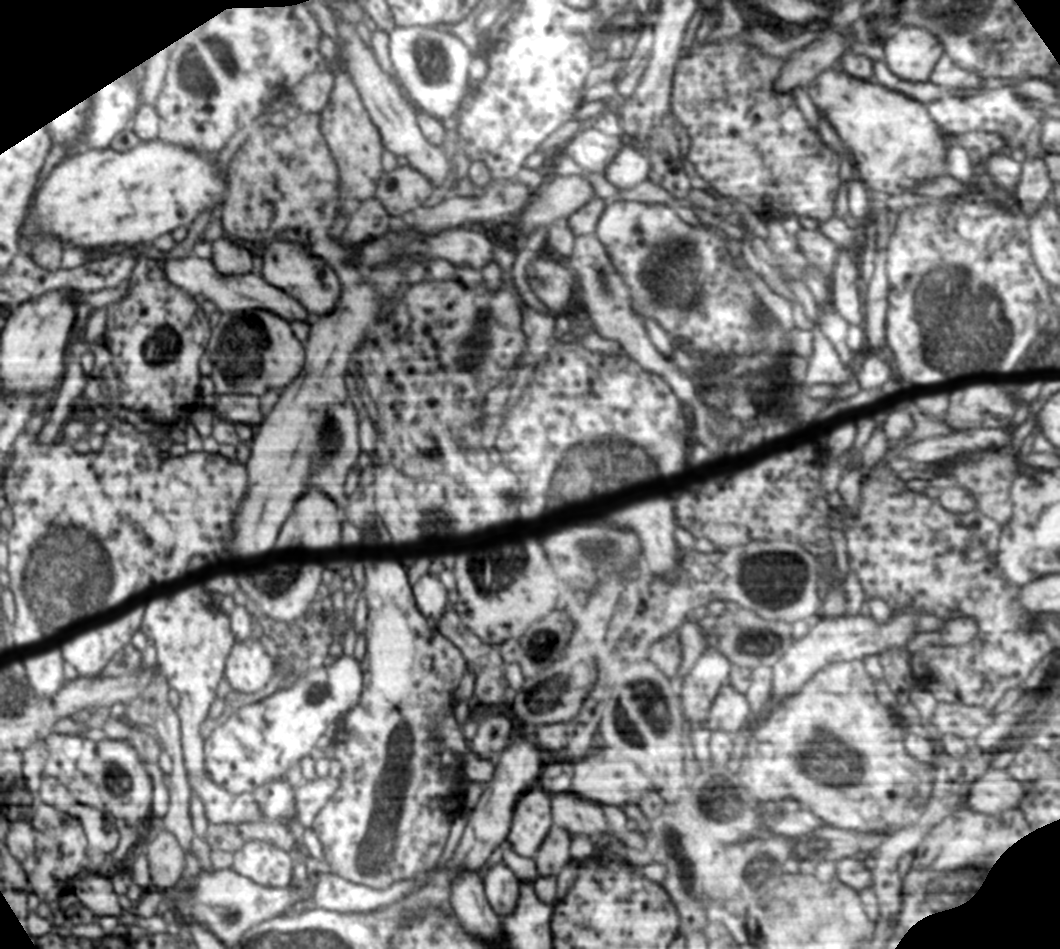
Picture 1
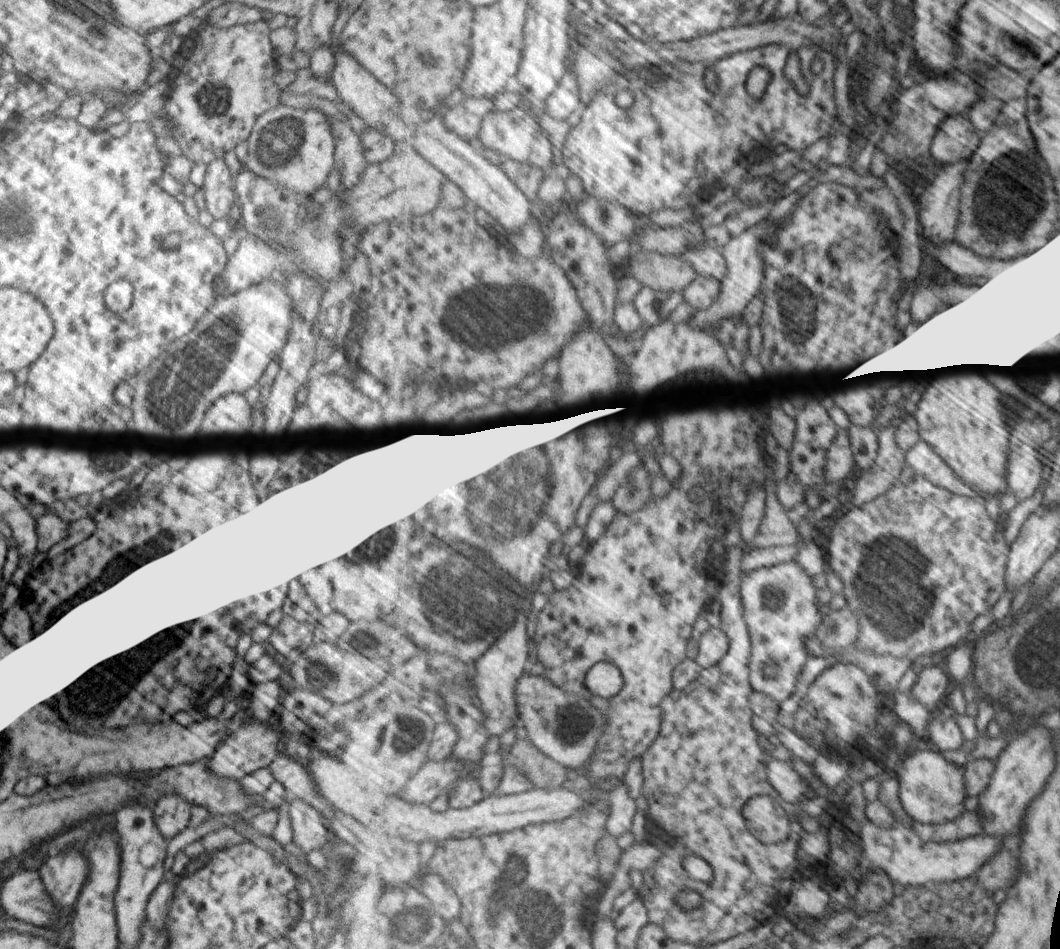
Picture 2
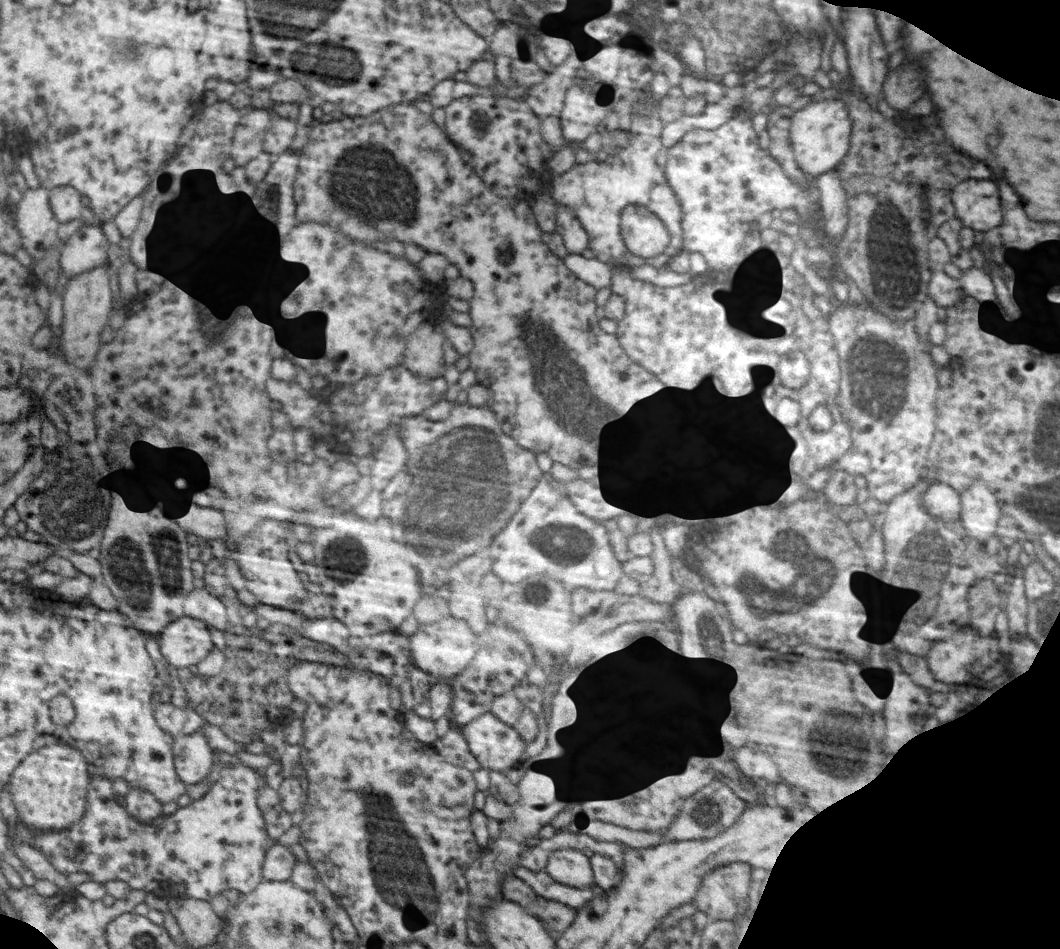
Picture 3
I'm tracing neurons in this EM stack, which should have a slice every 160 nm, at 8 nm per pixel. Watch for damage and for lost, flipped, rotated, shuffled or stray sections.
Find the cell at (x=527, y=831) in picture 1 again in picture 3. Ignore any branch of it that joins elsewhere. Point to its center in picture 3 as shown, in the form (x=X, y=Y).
(x=496, y=746)

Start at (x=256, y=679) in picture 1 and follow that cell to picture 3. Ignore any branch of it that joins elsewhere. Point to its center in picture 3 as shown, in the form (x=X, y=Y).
(x=194, y=758)

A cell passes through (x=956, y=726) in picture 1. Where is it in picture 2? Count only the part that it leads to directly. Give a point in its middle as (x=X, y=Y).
(x=657, y=947)

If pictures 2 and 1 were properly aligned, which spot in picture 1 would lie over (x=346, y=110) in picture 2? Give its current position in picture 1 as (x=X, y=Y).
(x=273, y=279)

